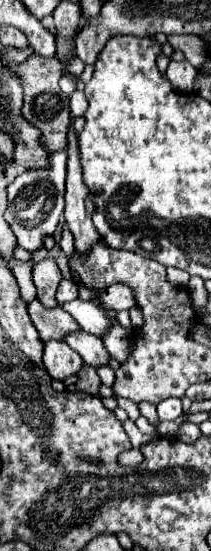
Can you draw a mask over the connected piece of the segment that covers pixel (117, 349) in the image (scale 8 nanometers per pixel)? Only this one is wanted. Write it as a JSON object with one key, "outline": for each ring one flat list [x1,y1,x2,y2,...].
{"outline":[[106,310,106,312,108,316,112,316,112,328,108,328,108,336,104,336,104,346,112,358,116,358,118,362,124,362,128,358,128,352,132,352,132,344,130,344,132,330,120,328,114,310]]}

